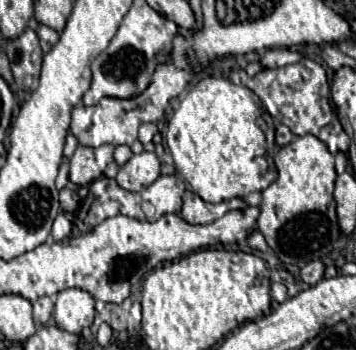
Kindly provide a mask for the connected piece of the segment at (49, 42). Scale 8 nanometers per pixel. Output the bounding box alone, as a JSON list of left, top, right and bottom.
[37,25,59,53]

